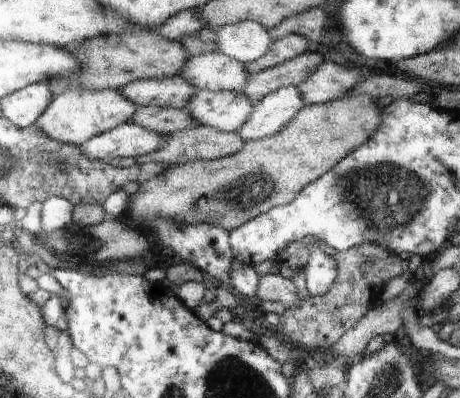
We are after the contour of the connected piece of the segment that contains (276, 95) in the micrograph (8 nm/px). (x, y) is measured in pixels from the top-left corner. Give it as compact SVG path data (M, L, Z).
M300 87L279 88L253 103L253 113L238 130L243 141L274 136L289 125L290 120L302 110L308 102L302 98Z

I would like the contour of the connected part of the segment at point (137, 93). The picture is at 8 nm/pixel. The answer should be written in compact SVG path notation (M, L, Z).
M181 74L172 78L140 79L130 82L121 93L137 106L150 105L186 109L190 99L198 92Z

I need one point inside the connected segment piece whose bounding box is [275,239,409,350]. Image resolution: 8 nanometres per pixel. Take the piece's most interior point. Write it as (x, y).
(363, 271)

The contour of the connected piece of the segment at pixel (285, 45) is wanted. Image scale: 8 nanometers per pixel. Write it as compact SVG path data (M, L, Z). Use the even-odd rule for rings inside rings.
M289 34L286 38L276 39L270 44L270 50L266 50L266 54L262 58L246 63L246 71L257 73L260 70L274 68L274 66L284 64L284 60L298 58L305 52L308 52L308 40L302 36L296 36L296 34Z

